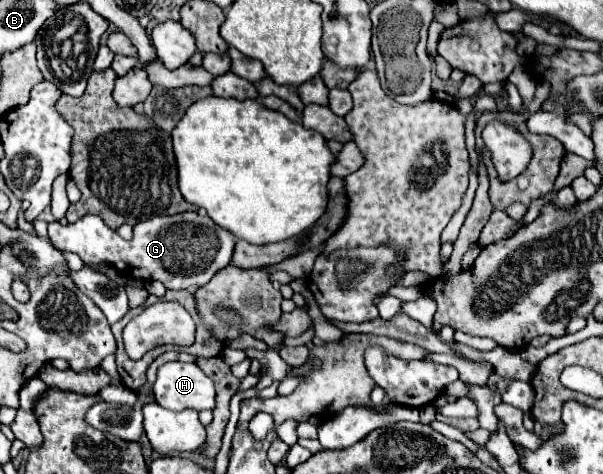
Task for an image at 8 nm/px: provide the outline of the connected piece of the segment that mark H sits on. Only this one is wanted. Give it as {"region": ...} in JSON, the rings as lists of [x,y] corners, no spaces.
{"region":[[[168,362],[158,368],[154,382],[154,400],[166,410],[212,410],[214,408],[214,384],[196,366],[184,362]]]}

